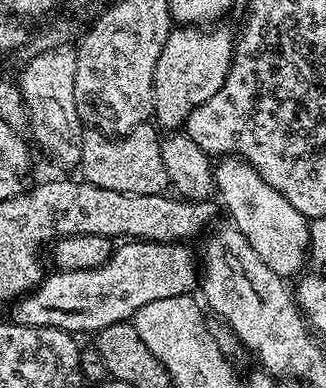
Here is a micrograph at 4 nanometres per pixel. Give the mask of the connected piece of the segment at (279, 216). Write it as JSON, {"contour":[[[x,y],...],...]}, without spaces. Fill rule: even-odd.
{"contour":[[[232,155],[218,160],[215,165],[216,194],[248,243],[255,248],[263,263],[281,277],[289,279],[300,274],[308,260],[310,222],[301,212],[275,191],[267,187],[256,171],[247,162]]]}

